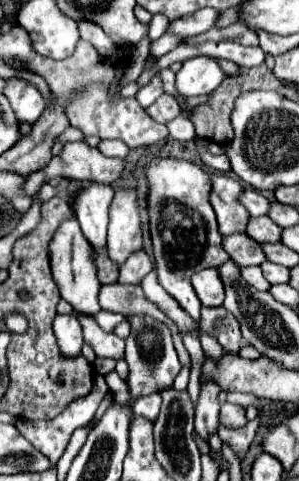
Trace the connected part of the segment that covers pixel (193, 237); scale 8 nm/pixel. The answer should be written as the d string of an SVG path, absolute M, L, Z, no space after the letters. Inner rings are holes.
M157 157L145 165L145 177L149 183L149 233L159 283L195 321L199 321L201 301L193 291L191 277L201 269L221 267L229 261L229 255L221 247L215 211L209 207L209 173L185 159Z

